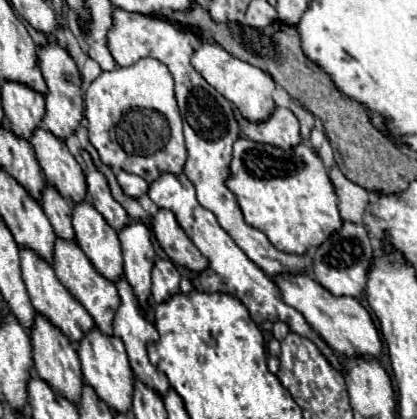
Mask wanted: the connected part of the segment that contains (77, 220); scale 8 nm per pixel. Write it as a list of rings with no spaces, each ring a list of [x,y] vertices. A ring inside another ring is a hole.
[[[88,200],[72,202],[72,226],[78,246],[90,258],[94,268],[116,282],[122,276],[122,252],[116,230]]]

